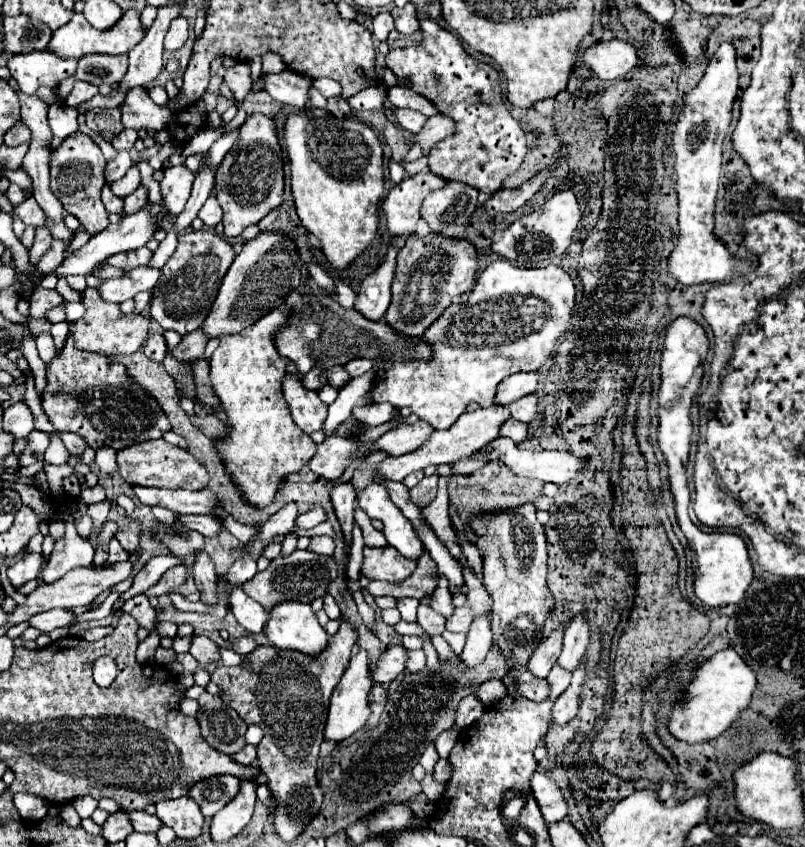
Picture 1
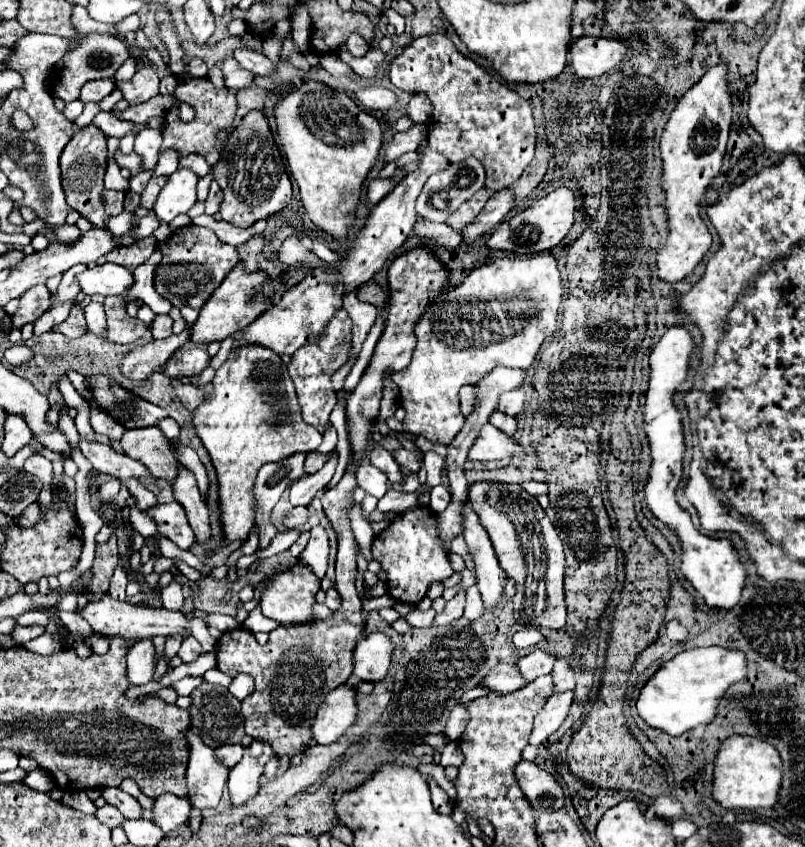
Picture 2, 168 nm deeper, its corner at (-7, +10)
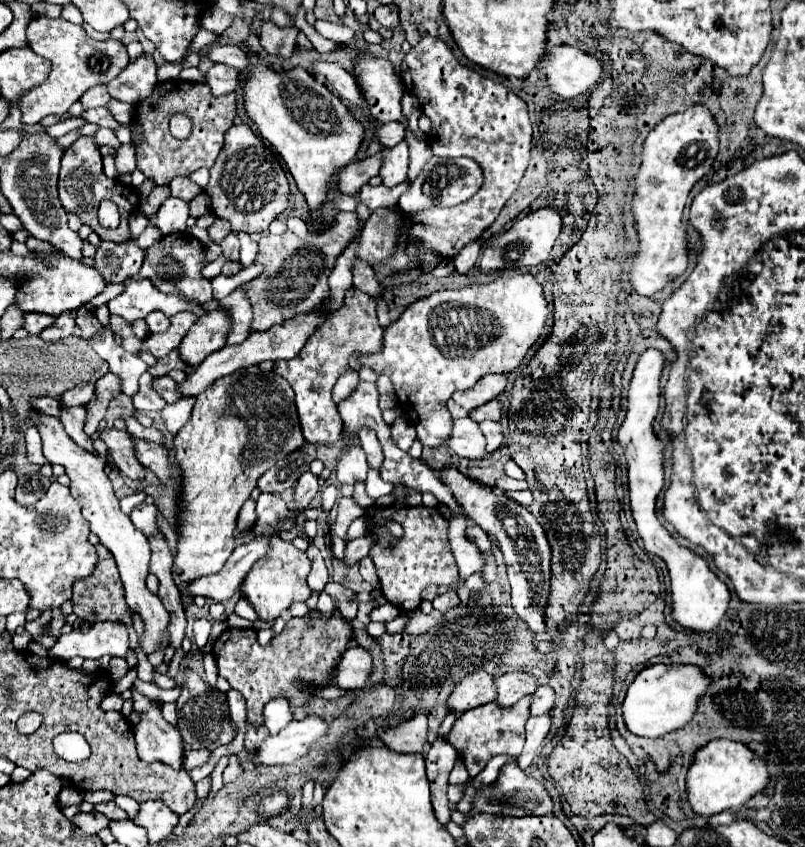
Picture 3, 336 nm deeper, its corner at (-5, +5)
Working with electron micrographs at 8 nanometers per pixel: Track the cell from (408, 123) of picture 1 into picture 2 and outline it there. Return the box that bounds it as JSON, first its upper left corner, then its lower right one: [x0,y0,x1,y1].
[357,86,397,110]

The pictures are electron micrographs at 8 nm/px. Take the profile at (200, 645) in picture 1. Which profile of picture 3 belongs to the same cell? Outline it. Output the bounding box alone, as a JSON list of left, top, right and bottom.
[47,621,129,661]

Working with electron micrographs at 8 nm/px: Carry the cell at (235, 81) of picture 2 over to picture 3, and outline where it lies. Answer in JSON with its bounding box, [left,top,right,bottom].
[205,65,239,97]

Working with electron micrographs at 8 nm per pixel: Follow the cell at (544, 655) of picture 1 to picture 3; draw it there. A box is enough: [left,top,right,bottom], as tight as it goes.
[495,671,539,707]

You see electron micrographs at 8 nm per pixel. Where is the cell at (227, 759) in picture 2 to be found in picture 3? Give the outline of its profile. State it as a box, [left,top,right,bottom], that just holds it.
[183,751,211,771]

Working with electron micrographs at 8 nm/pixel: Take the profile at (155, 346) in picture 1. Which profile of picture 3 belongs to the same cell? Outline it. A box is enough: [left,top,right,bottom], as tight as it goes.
[145,311,169,333]

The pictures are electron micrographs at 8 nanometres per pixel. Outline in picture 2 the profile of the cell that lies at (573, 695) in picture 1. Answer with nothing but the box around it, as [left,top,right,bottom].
[529,692,573,744]

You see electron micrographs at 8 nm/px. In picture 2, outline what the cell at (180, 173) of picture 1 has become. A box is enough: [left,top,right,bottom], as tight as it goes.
[153,168,197,222]

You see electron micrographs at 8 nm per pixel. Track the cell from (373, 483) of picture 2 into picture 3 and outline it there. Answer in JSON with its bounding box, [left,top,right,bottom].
[335,445,367,485]

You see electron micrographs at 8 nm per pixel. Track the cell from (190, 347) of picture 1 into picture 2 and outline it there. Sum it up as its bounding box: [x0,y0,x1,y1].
[121,330,189,380]

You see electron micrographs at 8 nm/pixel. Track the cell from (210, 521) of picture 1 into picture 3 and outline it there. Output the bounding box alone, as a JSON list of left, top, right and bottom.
[131,503,161,537]

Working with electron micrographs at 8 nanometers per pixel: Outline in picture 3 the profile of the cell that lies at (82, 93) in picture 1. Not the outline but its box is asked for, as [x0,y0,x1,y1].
[79,85,111,109]

